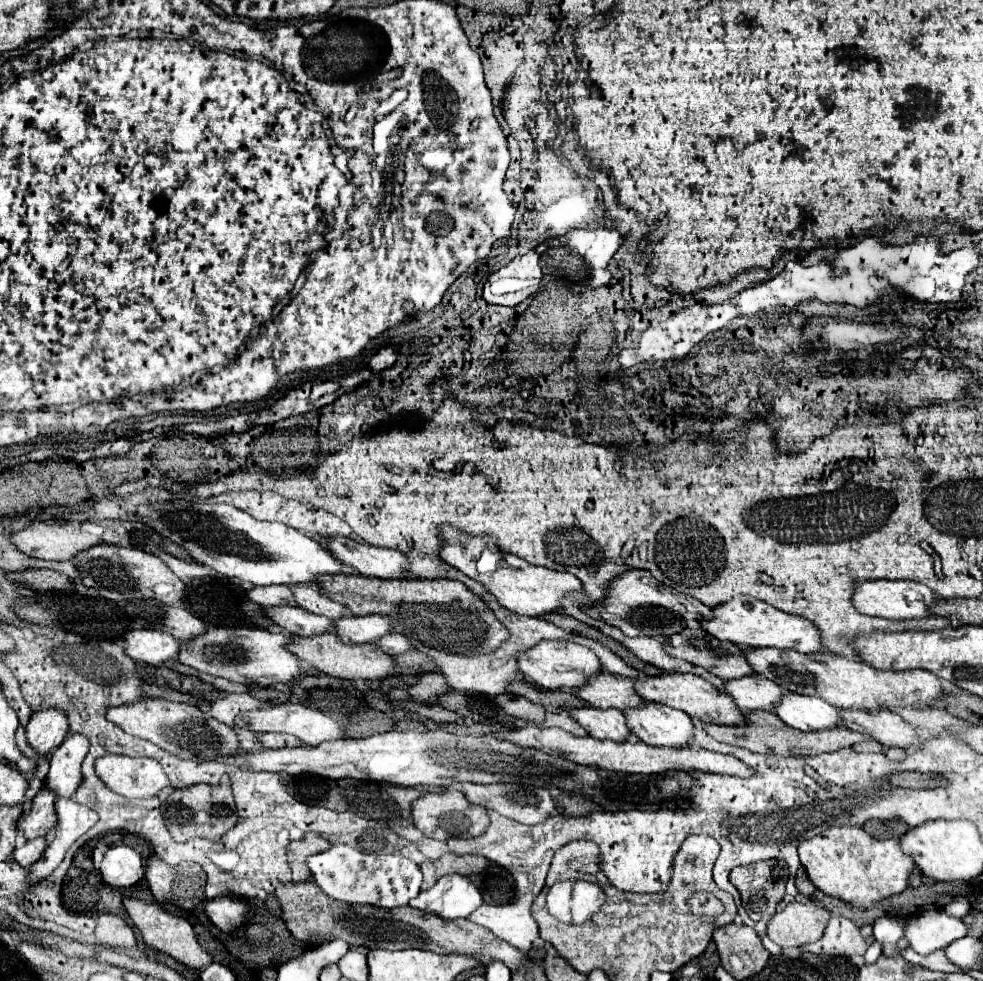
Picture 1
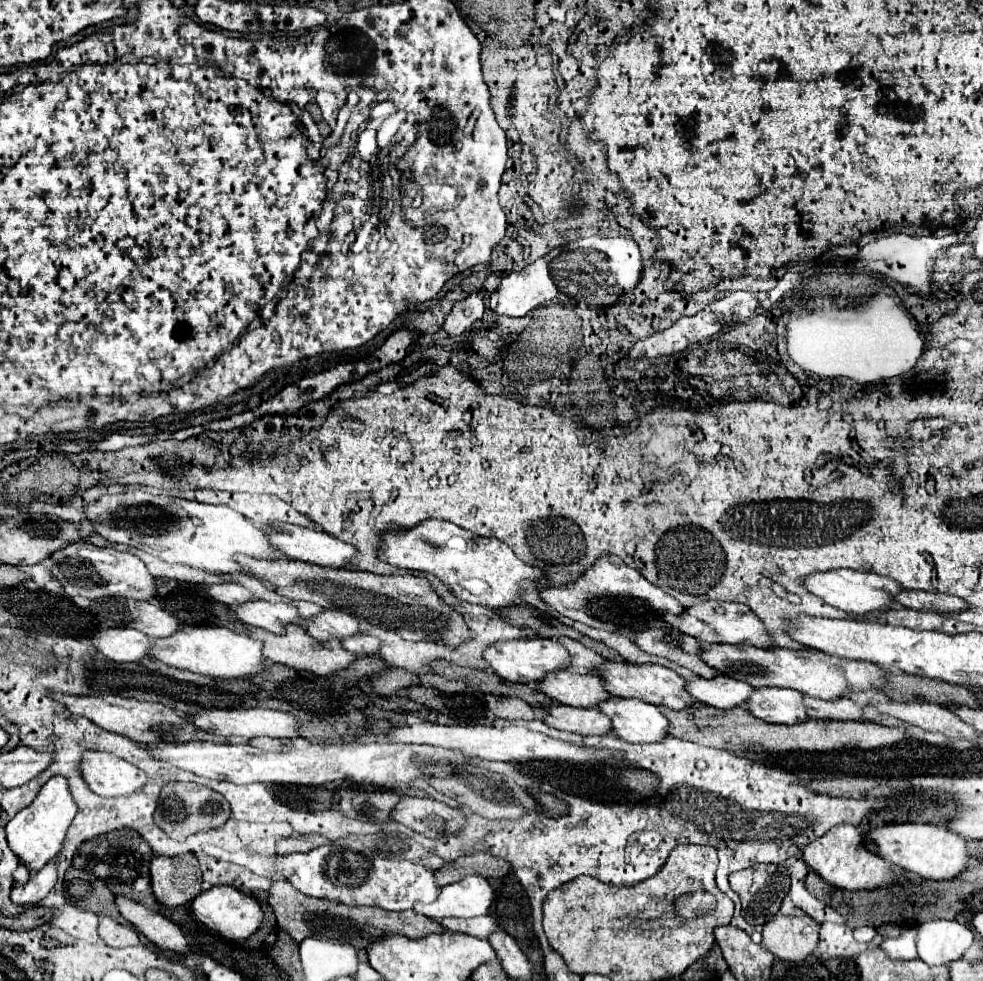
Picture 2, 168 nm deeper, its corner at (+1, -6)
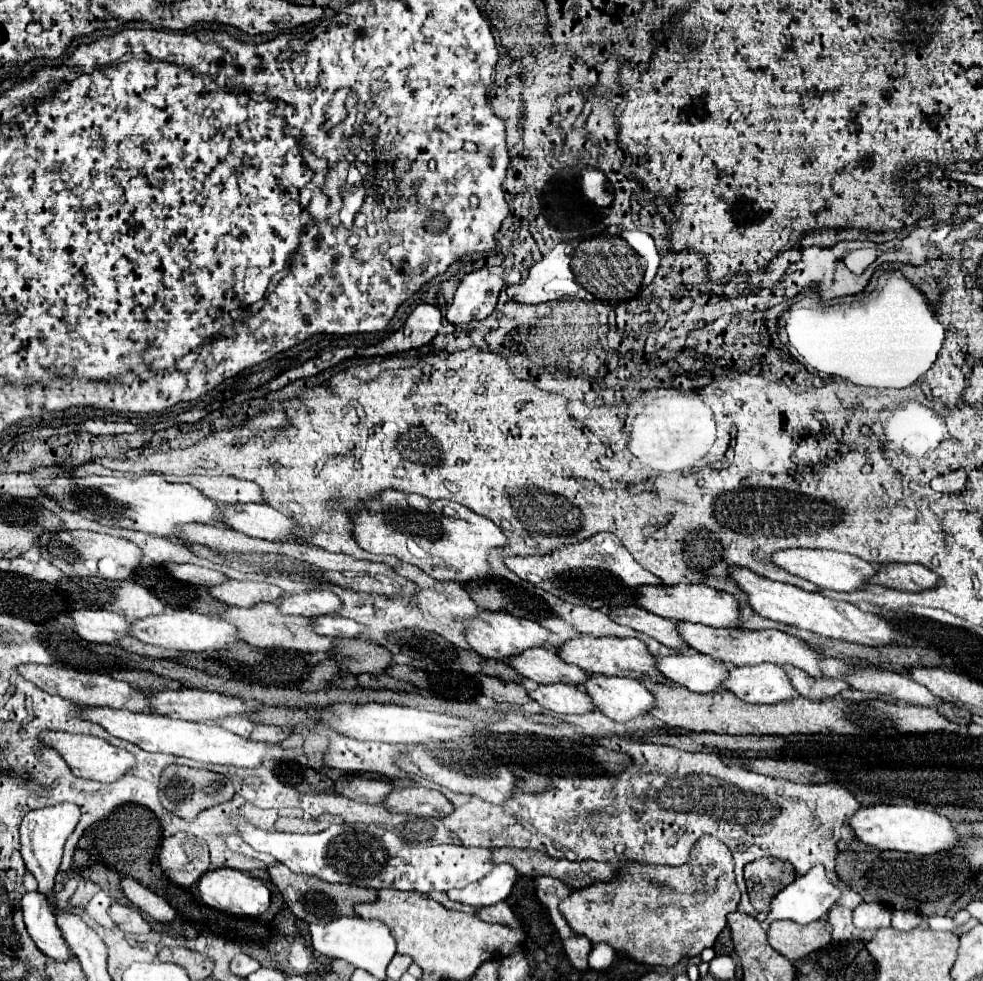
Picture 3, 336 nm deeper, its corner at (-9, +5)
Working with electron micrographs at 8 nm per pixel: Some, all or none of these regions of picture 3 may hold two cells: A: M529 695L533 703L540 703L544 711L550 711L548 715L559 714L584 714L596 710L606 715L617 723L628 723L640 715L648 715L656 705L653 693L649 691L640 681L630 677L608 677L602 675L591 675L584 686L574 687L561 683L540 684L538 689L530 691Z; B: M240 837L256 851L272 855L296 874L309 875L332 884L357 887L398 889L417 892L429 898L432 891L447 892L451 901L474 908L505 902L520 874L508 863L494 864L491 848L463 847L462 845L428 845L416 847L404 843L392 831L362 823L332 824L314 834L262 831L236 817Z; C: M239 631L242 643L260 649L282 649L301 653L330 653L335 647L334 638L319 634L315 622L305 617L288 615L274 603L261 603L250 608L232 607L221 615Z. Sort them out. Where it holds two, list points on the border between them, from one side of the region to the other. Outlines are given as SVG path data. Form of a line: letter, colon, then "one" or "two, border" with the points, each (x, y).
A: two, border (583, 686), (591, 698), (597, 709)
B: two, border (495, 864), (480, 878), (464, 886), (449, 888), (446, 891)
C: one

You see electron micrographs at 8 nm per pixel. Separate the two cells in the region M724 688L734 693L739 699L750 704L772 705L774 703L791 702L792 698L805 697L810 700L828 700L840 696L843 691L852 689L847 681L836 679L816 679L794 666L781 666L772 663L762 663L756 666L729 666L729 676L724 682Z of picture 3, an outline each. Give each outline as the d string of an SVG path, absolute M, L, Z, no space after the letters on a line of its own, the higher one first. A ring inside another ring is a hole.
M762 663L756 666L729 666L724 688L750 704L772 705L791 702L797 697L796 688L783 666Z
M783 666L796 688L797 694L810 700L828 700L840 696L843 691L852 689L847 681L836 679L816 679L794 666Z

